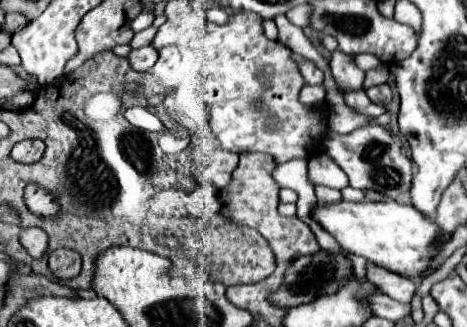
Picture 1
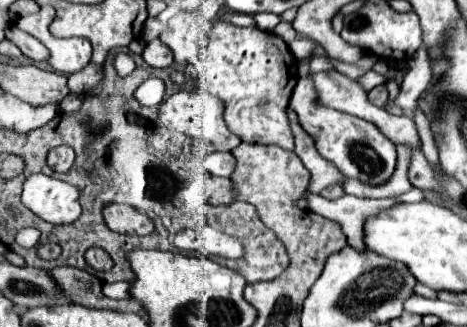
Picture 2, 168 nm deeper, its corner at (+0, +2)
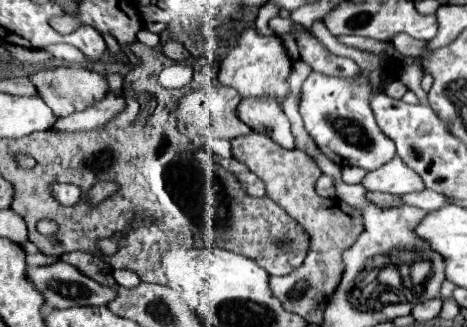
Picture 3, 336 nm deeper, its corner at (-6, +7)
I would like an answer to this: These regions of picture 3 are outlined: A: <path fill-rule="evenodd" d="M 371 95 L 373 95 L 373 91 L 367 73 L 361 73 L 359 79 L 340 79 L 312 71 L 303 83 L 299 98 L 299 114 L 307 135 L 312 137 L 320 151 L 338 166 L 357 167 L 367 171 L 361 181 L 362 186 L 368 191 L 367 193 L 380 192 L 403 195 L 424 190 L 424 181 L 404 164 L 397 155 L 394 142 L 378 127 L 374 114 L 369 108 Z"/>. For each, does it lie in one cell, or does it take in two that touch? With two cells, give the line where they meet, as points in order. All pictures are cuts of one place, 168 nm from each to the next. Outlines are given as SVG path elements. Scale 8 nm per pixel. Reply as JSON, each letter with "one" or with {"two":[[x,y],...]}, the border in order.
{"A":{"two":[[397,155],[375,169],[367,171]]}}

